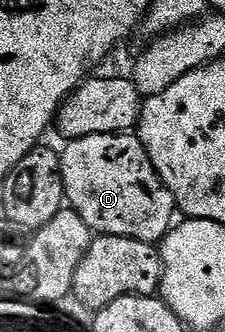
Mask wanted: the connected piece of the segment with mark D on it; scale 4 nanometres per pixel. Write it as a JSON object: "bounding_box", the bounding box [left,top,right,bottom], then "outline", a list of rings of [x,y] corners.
{"bounding_box":[60,133,176,244],"outline":[[[133,133],[84,136],[80,140],[66,142],[63,147],[60,157],[66,202],[69,209],[75,210],[80,220],[88,224],[91,232],[98,236],[128,236],[132,240],[144,240],[155,244],[161,243],[170,233],[176,222],[174,197],[160,180],[156,168],[152,168],[152,160],[148,160],[148,152],[137,136]]]}

